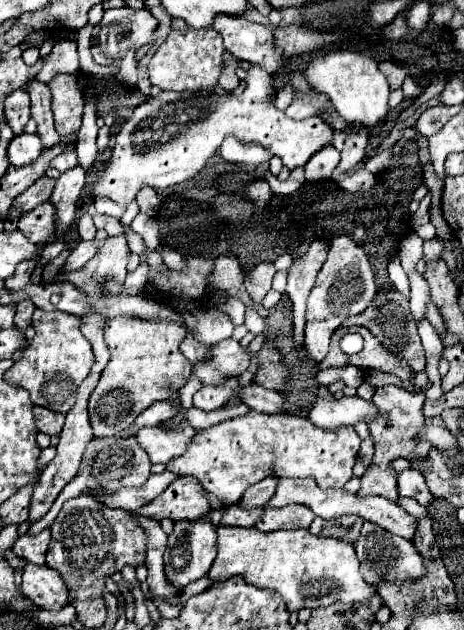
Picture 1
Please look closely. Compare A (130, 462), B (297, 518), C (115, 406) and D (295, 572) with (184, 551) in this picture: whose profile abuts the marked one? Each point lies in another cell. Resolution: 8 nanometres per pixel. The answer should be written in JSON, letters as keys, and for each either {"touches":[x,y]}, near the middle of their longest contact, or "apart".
{"A":"apart","B":"apart","C":"apart","D":{"touches":[215,549]}}

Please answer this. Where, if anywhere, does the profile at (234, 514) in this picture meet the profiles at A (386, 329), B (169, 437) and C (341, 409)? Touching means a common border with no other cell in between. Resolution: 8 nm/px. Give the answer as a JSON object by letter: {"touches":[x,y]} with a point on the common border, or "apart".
{"A":"apart","B":"apart","C":"apart"}

